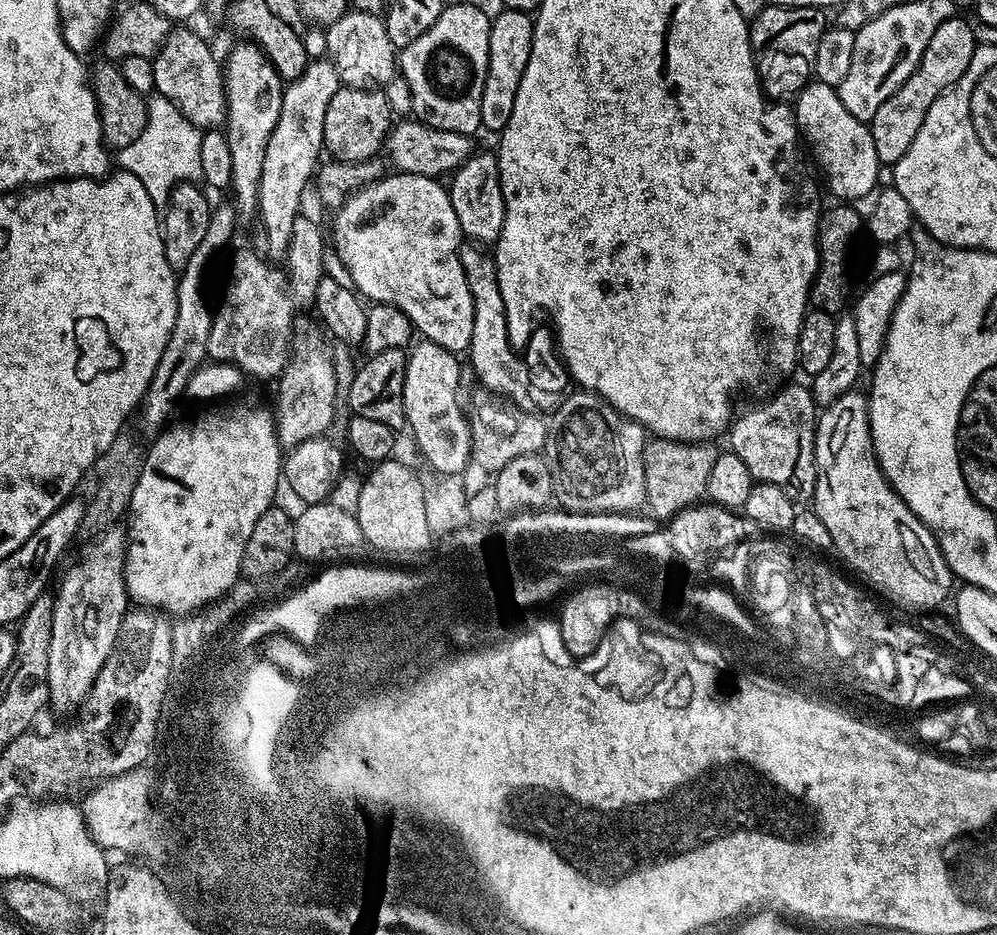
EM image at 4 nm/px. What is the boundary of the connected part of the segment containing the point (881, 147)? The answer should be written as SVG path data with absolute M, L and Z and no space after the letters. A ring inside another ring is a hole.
M959 15L951 16L946 22L942 22L942 26L938 26L938 30L934 30L910 78L906 78L906 82L902 82L902 86L898 86L898 90L894 90L894 94L890 94L886 102L882 102L882 106L878 106L878 114L874 114L870 127L874 151L877 152L881 165L894 166L900 161L902 154L910 150L914 138L918 138L918 130L922 130L922 122L926 122L930 106L934 106L936 99L953 88L962 74L966 74L966 66L970 66L970 58L974 58L978 45L972 24L960 19Z

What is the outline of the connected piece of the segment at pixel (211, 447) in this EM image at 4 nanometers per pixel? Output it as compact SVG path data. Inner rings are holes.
M232 404L221 412L200 416L189 424L175 424L165 428L155 440L151 441L144 458L144 465L138 474L138 482L134 486L134 494L128 503L124 545L124 581L129 597L137 605L155 608L179 618L195 613L198 610L195 608L200 608L203 604L208 606L219 601L241 579L242 550L246 550L246 541L250 538L250 533L254 531L254 522L258 522L258 518L262 518L262 514L266 514L266 510L273 507L275 500L272 499L276 496L276 487L281 487L282 484L282 449L280 439L276 437L276 417L273 409L263 408L260 404Z

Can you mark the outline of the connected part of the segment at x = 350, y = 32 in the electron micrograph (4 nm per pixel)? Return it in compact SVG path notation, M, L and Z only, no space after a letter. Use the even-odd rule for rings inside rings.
M352 8L327 25L327 57L339 72L343 85L350 88L382 88L398 72L398 52L386 34L381 17Z

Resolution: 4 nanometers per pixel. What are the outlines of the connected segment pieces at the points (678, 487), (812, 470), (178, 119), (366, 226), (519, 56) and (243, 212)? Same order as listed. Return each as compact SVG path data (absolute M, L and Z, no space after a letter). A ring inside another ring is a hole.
M652 438L644 446L644 477L646 508L657 521L679 517L691 504L705 499L710 482L710 470L718 455L712 442L686 444L682 440Z
M787 384L768 394L773 396L768 396L741 412L739 409L730 425L730 451L738 454L742 462L746 462L746 470L750 470L753 481L778 486L797 501L811 501L816 495L818 405L812 397L811 387Z
M159 94L151 99L147 101L146 130L142 130L142 134L138 134L130 146L119 149L119 167L134 174L134 178L142 182L144 192L150 194L150 202L154 202L158 210L164 210L176 184L196 182L202 177L202 132L185 118L174 102Z
M396 172L383 176L378 182L366 186L362 190L349 196L347 200L341 203L340 207L335 209L332 220L332 232L330 228L330 244L336 250L339 258L345 263L346 269L350 272L353 279L353 286L357 293L365 301L375 302L378 304L393 304L398 310L402 310L408 316L408 321L412 323L413 329L423 339L434 342L446 350L457 354L467 353L470 346L470 337L474 334L474 298L470 294L470 286L466 280L466 274L462 270L460 261L460 245L462 243L462 233L458 226L458 214L454 214L452 198L447 187L440 185L439 179L431 176L419 176L409 172Z
M504 8L497 16L491 17L491 22L490 62L486 74L486 86L482 90L480 122L485 129L489 128L493 134L499 134L503 132L506 122L510 122L510 113L514 111L514 98L518 98L518 82L522 82L522 74L530 58L534 20L527 12Z
M251 42L236 44L223 65L224 89L228 99L226 135L230 142L230 155L234 165L231 191L236 192L234 207L241 221L255 221L258 216L262 162L266 158L266 142L274 126L278 126L278 114L282 114L282 98L286 87L278 70L259 46Z

